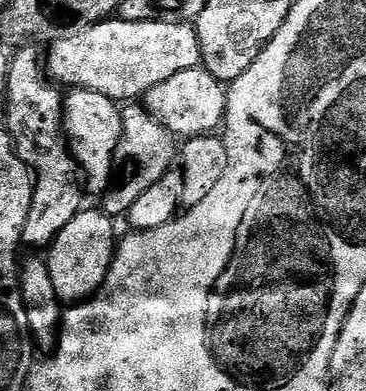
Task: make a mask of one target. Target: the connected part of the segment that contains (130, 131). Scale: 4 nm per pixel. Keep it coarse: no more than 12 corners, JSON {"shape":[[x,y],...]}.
{"shape":[[141,104],[121,106],[110,216],[174,169],[175,135]]}

